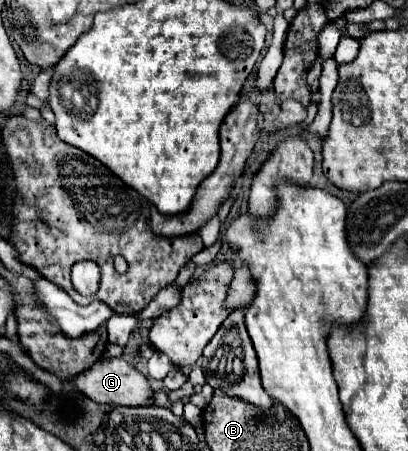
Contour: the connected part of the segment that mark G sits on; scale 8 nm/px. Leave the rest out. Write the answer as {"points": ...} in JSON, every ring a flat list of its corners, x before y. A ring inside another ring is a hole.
{"points":[[119,357,101,359,99,363,95,363,95,367,91,367,91,371,85,371,83,375,79,375,79,379,71,379,71,381,83,395,87,395,95,403,149,405,151,397,153,397,153,389,149,385,149,381,135,367,131,367,127,361,123,361]]}

